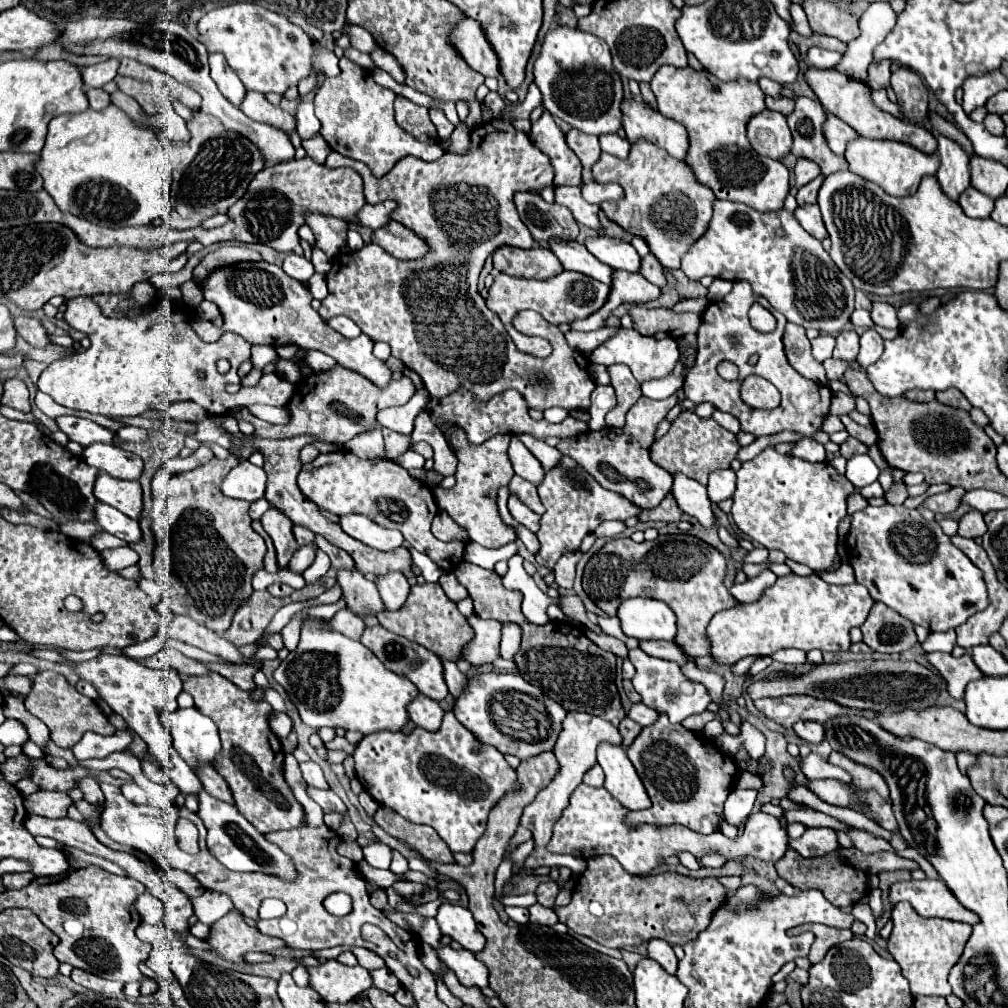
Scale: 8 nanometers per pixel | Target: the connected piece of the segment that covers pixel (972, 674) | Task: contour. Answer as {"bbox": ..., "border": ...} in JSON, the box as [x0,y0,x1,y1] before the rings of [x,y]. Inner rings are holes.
{"bbox":[928,653,984,699],"border":[[[928,653],[928,661],[938,669],[942,677],[946,677],[948,693],[954,699],[964,699],[966,685],[984,677],[968,653],[964,653],[958,659],[950,653]]]}

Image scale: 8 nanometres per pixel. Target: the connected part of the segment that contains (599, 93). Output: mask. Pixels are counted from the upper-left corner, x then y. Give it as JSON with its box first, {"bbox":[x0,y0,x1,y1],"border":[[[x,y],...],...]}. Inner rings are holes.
{"bbox":[534,25,622,135],"border":[[[564,25],[550,29],[534,65],[534,81],[542,91],[542,105],[578,131],[604,135],[618,133],[622,127],[622,83],[612,67],[608,45],[596,35]]]}

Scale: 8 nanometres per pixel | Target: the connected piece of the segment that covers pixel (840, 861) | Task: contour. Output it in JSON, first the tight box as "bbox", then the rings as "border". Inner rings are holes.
{"bbox":[776,847,868,907],"border":[[[842,847],[834,849],[832,853],[826,853],[822,857],[810,857],[804,859],[800,857],[798,851],[788,849],[788,853],[780,859],[780,863],[776,863],[776,871],[782,879],[786,879],[788,883],[792,883],[796,889],[818,889],[824,893],[824,897],[834,905],[834,907],[852,907],[858,901],[862,901],[868,893],[868,873],[862,869],[852,867],[844,857],[842,857]]]}

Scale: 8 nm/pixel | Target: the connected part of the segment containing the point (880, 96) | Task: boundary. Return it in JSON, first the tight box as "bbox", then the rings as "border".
{"bbox":[868,87,902,117],"border":[[[868,87],[868,93],[870,93],[870,97],[872,97],[872,101],[874,101],[876,107],[880,107],[882,111],[892,113],[894,117],[902,117],[898,105],[892,103],[892,101],[886,97],[886,89],[872,89],[872,87]]]}

